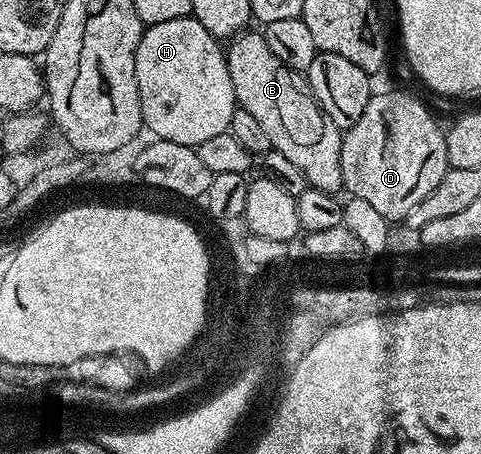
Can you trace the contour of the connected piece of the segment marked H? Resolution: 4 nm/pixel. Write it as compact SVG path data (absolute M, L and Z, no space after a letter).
M194 16L173 18L170 22L157 22L144 27L135 55L135 77L141 98L143 122L146 131L152 132L152 137L181 142L195 149L201 142L230 129L237 105L233 78L229 78L227 54L220 41L209 34L209 30L205 30L205 26L201 26L201 22L197 22Z

